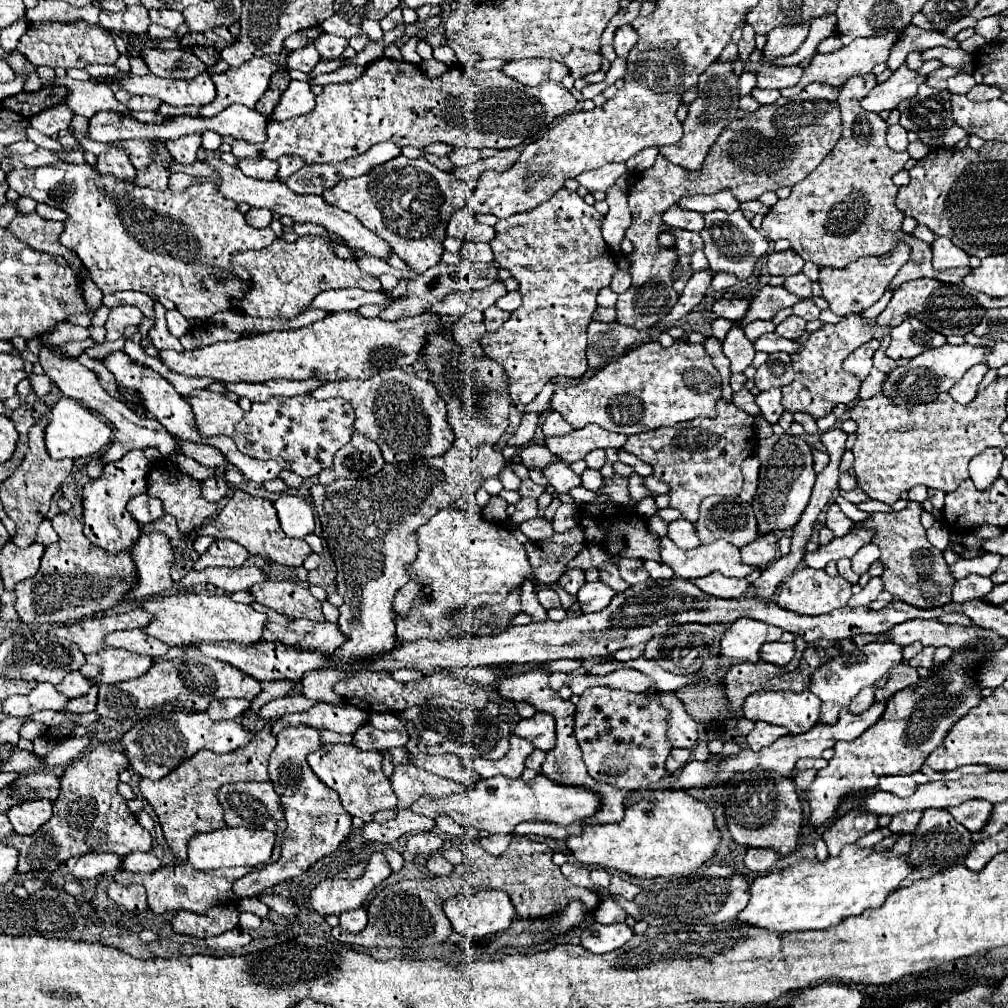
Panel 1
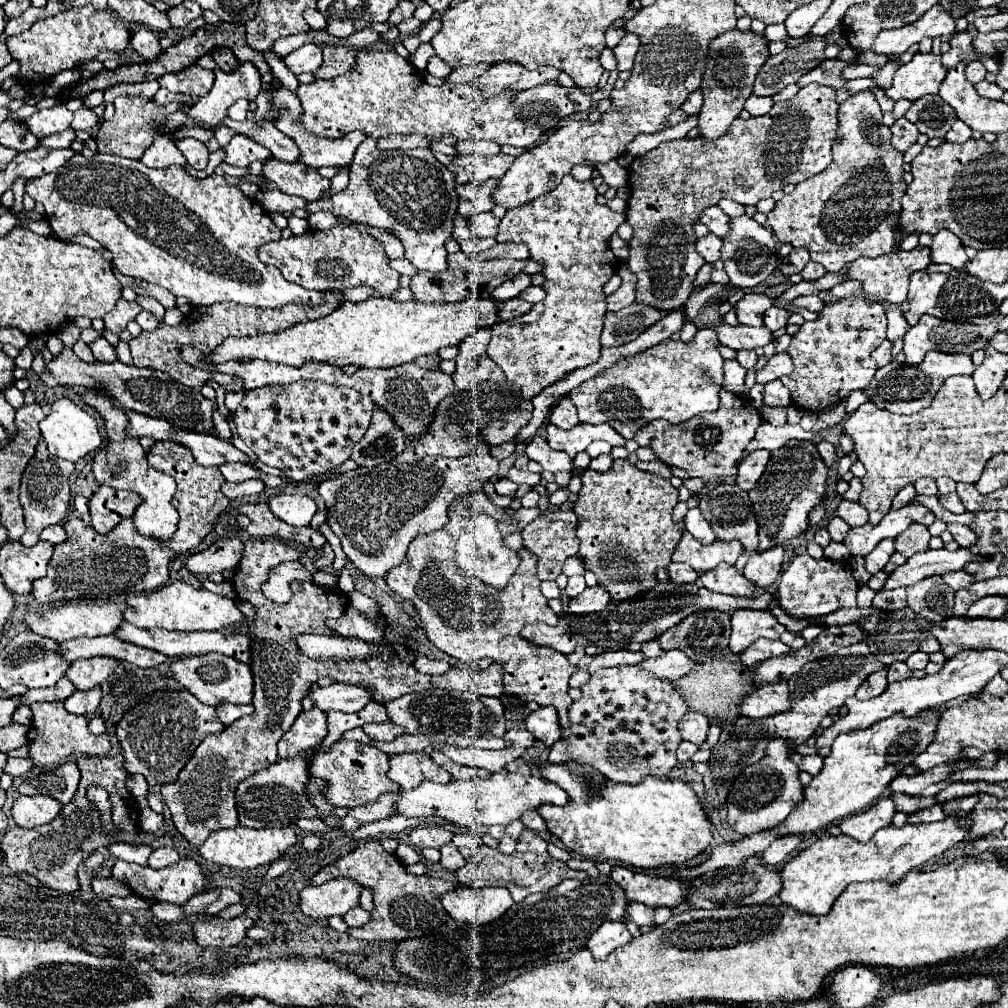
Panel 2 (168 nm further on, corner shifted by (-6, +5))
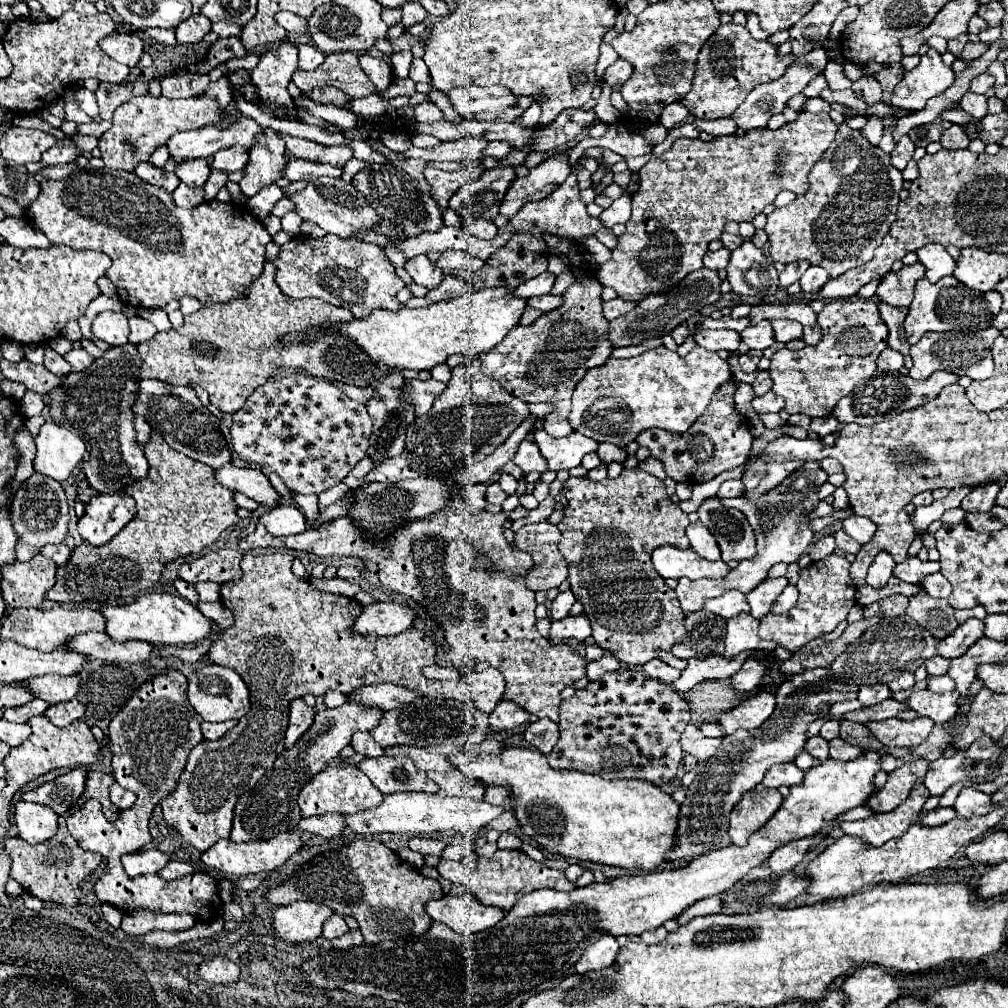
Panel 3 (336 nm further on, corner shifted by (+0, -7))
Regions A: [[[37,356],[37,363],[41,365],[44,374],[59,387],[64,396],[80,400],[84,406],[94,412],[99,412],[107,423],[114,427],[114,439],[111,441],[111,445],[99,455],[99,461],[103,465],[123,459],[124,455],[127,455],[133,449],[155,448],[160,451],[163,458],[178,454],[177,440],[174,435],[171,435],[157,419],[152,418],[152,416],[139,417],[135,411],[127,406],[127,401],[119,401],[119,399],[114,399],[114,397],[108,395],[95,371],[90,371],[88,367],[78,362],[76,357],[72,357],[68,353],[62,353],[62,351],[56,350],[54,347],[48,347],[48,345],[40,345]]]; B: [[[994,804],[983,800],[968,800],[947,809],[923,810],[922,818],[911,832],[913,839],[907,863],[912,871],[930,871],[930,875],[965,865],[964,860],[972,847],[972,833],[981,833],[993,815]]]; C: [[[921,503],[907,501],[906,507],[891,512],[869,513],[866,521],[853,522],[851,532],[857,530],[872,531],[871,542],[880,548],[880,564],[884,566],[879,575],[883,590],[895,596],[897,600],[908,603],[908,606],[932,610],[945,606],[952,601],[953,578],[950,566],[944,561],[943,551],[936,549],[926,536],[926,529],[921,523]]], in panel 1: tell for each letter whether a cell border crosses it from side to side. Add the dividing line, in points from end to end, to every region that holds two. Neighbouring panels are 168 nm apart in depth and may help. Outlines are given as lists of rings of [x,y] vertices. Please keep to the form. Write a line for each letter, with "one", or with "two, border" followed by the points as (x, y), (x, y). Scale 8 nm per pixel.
A: one
B: two, border (947, 809), (958, 822), (971, 833)
C: one

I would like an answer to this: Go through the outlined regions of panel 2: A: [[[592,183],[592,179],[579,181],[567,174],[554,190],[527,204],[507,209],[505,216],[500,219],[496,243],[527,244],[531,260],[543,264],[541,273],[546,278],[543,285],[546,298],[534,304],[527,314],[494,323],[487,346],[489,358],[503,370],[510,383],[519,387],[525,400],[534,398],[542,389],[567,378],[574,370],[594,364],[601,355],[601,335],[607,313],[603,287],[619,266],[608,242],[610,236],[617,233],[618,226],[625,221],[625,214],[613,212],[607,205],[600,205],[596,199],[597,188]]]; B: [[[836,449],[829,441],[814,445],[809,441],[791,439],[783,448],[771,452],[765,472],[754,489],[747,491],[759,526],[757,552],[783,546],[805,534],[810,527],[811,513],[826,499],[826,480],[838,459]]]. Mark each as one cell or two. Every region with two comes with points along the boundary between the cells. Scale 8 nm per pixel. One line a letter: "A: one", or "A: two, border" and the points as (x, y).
A: one
B: two, border (817, 445), (816, 448), (819, 456), (830, 470)

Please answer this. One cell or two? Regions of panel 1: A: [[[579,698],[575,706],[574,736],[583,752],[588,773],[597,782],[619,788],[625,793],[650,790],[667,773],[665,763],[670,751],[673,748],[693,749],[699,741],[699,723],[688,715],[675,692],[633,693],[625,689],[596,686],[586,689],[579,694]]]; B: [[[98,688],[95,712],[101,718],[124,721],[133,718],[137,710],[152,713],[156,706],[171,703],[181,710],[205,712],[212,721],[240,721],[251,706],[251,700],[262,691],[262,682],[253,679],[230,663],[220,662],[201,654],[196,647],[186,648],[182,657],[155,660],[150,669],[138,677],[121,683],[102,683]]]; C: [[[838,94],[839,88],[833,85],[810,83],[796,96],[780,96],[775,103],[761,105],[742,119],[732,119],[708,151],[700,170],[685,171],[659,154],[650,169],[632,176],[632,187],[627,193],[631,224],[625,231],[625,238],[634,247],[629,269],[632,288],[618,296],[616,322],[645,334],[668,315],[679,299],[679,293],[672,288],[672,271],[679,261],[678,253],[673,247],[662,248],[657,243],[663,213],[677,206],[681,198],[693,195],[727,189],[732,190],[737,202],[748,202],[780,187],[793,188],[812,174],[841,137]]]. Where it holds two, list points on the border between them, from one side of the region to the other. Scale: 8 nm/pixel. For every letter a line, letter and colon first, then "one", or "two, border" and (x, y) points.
A: two, border (656, 693), (659, 702), (667, 710), (665, 734), (673, 747)
B: two, border (250, 700), (245, 697), (222, 698), (214, 700), (205, 711)
C: one

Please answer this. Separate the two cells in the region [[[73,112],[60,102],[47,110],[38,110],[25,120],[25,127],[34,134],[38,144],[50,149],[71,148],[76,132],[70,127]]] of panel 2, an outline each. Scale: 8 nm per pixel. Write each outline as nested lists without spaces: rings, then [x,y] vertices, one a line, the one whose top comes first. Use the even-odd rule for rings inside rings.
[[[60,102],[50,109],[38,110],[29,118],[26,118],[25,127],[39,141],[42,138],[71,128],[70,125],[73,120],[72,114],[73,112],[67,110],[63,102]]]
[[[67,128],[62,132],[57,132],[56,134],[40,139],[38,144],[50,149],[66,149],[71,148],[70,144],[76,139],[76,132],[74,132],[74,129]]]

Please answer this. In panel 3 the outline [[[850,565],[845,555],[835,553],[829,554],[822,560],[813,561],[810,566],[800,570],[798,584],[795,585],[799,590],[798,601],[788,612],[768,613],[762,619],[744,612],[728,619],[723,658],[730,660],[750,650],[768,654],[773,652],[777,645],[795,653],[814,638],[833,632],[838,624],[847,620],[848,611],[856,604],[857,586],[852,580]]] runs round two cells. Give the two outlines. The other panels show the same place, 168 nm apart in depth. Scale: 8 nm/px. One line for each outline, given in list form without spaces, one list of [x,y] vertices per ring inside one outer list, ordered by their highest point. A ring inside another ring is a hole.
[[[832,553],[801,569],[798,584],[795,585],[799,590],[798,601],[788,612],[768,613],[764,616],[759,624],[760,638],[784,646],[789,652],[795,653],[814,638],[833,632],[838,624],[847,620],[848,611],[856,604],[857,586],[852,580],[850,565],[845,555]]]
[[[746,612],[728,619],[723,658],[730,660],[735,658],[736,655],[750,650],[766,654],[773,652],[777,645],[772,641],[760,638],[760,621],[761,619]]]

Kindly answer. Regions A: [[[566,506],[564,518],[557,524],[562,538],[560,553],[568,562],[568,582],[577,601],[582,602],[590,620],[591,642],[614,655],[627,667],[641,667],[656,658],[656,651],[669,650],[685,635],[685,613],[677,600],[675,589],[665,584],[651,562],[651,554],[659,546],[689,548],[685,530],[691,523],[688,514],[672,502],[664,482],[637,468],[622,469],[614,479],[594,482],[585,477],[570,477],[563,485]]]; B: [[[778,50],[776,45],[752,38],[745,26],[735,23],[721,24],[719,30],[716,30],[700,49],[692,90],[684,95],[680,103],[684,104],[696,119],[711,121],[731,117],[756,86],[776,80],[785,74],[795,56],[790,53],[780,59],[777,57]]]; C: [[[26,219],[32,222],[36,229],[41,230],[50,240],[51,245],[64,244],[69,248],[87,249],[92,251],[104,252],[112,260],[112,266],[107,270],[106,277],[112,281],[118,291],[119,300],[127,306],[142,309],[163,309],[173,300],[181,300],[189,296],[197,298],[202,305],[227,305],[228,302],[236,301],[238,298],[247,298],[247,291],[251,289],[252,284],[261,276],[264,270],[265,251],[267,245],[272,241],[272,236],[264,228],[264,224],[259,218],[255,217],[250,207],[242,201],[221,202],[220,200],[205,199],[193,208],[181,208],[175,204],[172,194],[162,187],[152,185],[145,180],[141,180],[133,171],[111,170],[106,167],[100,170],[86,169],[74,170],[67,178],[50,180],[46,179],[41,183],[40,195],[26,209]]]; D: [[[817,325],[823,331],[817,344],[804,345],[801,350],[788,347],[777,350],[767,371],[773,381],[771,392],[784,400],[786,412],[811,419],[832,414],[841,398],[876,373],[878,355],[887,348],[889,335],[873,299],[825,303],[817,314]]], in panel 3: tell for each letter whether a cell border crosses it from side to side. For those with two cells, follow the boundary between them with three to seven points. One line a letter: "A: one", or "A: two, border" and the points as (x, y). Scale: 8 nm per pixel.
A: one
B: one
C: one
D: one

